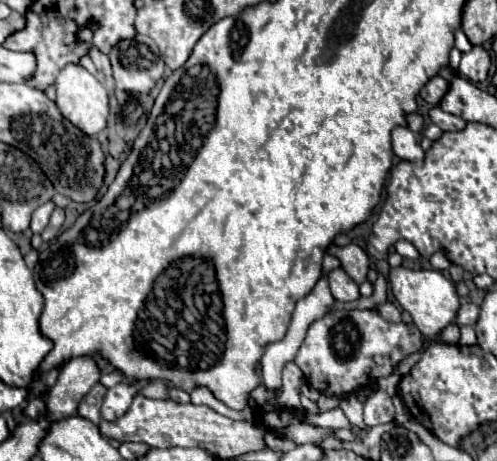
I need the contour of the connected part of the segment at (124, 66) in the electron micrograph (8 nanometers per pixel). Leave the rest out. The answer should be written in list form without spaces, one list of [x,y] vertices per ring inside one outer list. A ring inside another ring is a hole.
[[[126,39],[126,41],[120,41],[118,45],[114,45],[114,49],[110,51],[108,57],[110,57],[112,69],[114,69],[116,85],[128,93],[150,93],[154,89],[154,85],[160,81],[160,77],[164,75],[164,61],[156,53],[156,49],[152,51],[148,45],[138,43],[134,39]]]

